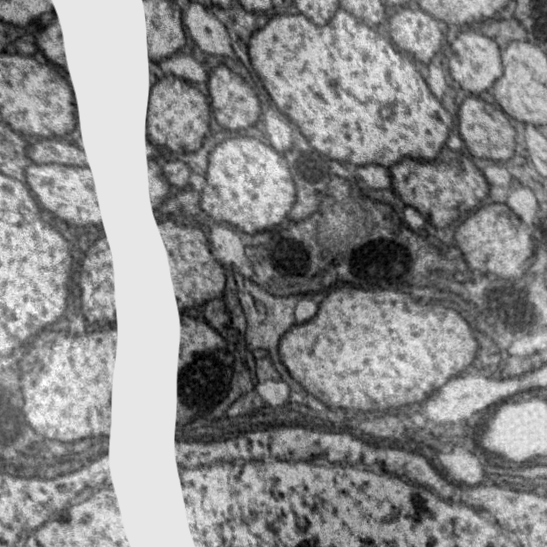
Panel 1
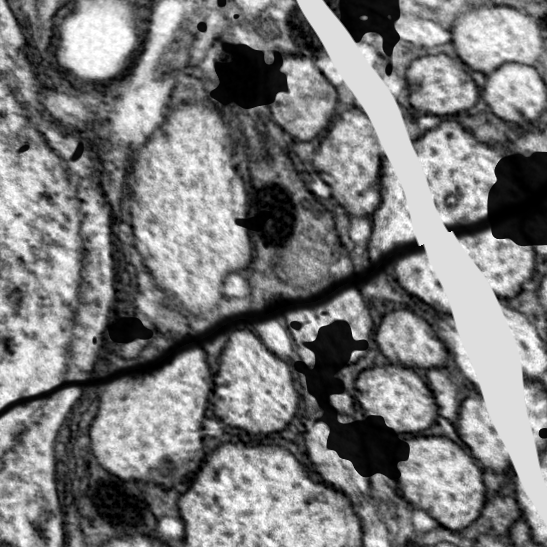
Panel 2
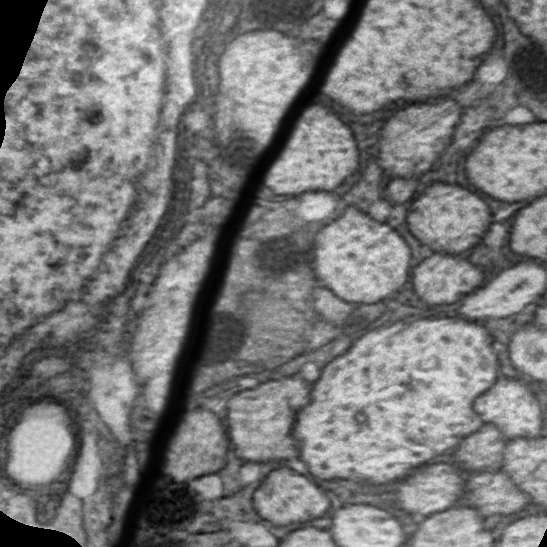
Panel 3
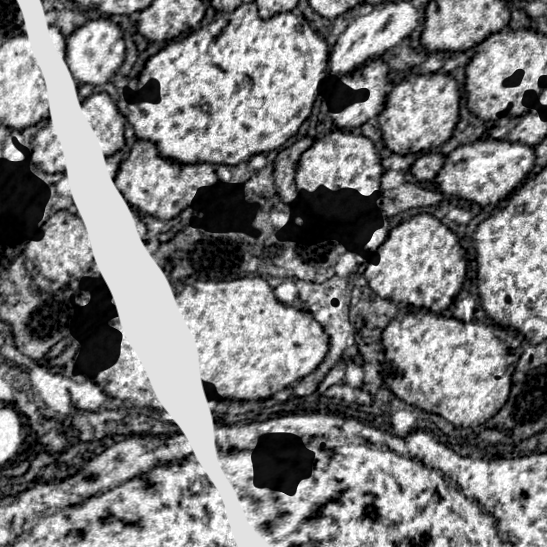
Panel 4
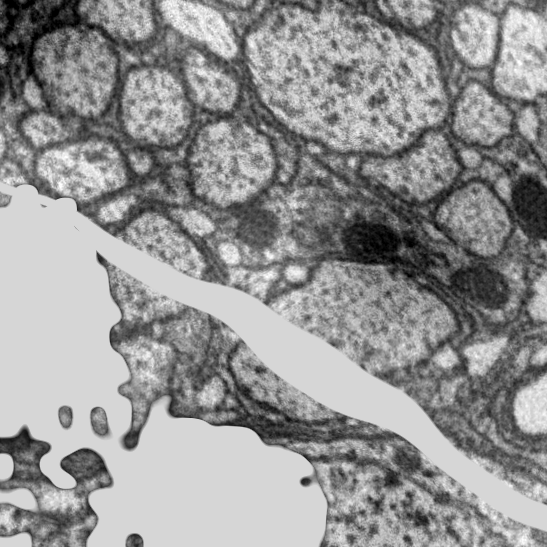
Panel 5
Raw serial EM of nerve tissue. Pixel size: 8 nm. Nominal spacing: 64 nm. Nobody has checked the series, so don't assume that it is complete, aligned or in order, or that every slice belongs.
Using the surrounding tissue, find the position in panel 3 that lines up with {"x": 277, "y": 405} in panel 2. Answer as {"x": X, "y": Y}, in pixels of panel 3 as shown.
{"x": 335, "y": 148}

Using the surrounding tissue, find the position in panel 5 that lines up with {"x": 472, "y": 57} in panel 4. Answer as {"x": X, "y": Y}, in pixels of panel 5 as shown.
{"x": 114, "y": 52}

